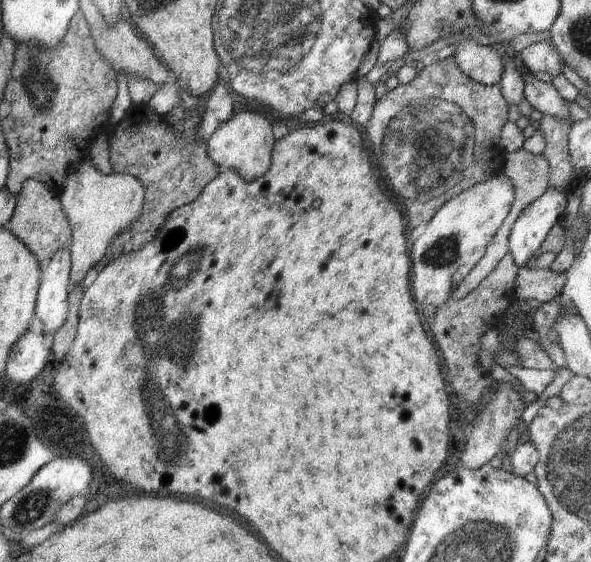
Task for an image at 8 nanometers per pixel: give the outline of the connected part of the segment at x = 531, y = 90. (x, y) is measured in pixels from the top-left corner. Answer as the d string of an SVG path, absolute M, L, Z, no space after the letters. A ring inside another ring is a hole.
M533 72L523 74L523 81L525 81L524 97L533 109L561 119L561 121L571 120L567 102L557 93L552 82L544 82L538 79Z

